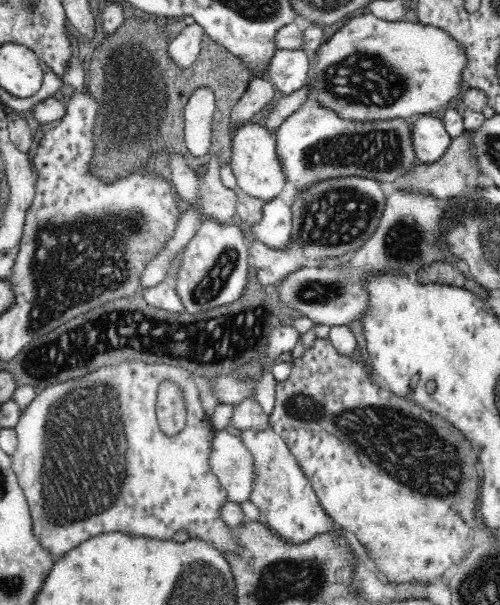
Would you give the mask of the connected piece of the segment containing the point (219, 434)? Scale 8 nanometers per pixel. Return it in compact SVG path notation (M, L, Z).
M217 430L213 441L212 468L228 490L230 502L251 501L258 470L250 448L241 436Z

